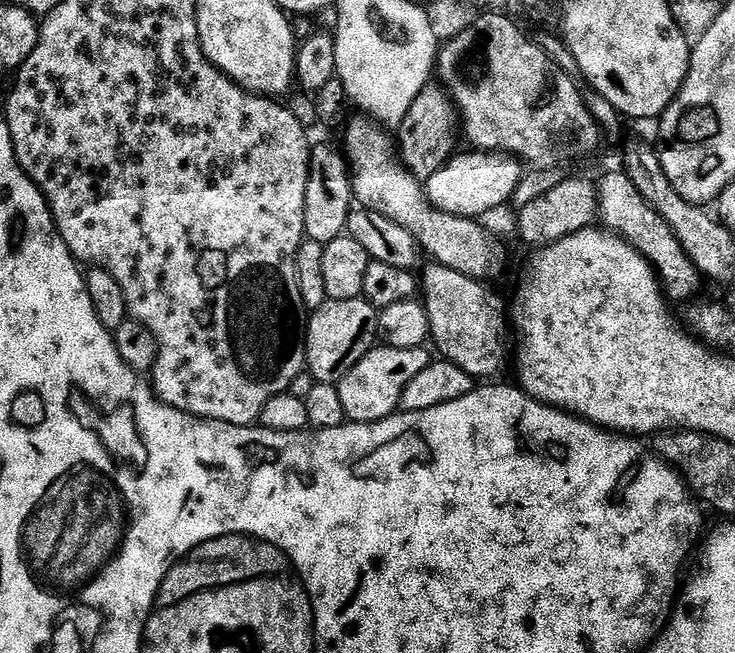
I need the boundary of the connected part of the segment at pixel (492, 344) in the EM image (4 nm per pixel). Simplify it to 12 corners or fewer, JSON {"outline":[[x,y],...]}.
{"outline":[[435,262],[422,303],[439,355],[477,381],[509,363],[506,304]]}

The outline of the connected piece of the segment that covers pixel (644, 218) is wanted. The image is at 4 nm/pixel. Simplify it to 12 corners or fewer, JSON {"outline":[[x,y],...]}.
{"outline":[[627,172],[598,180],[599,223],[633,244],[673,301],[700,271]]}

